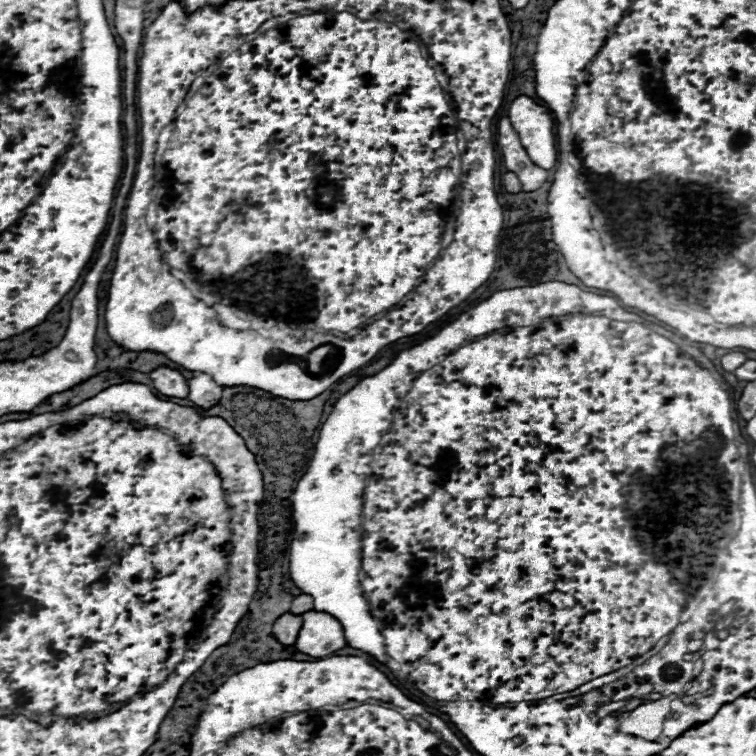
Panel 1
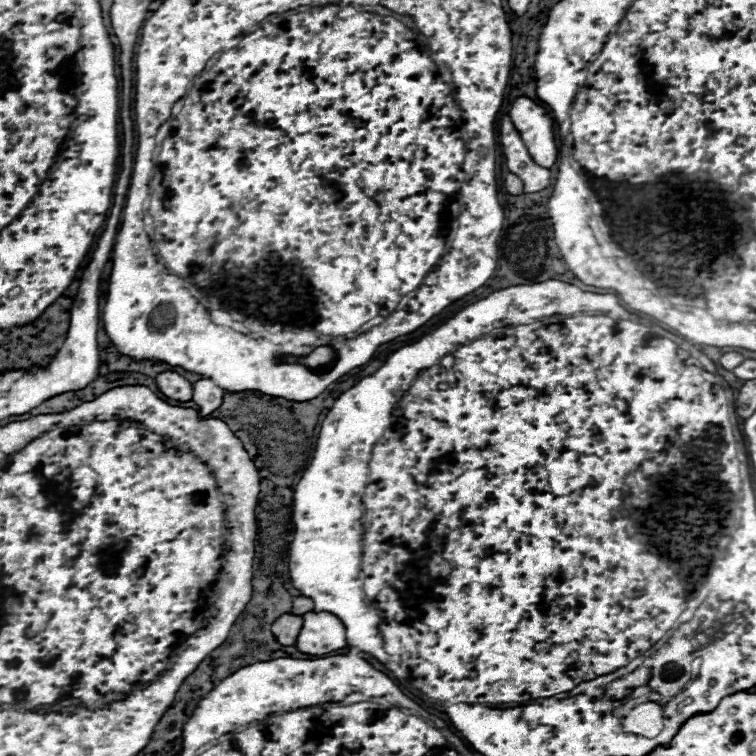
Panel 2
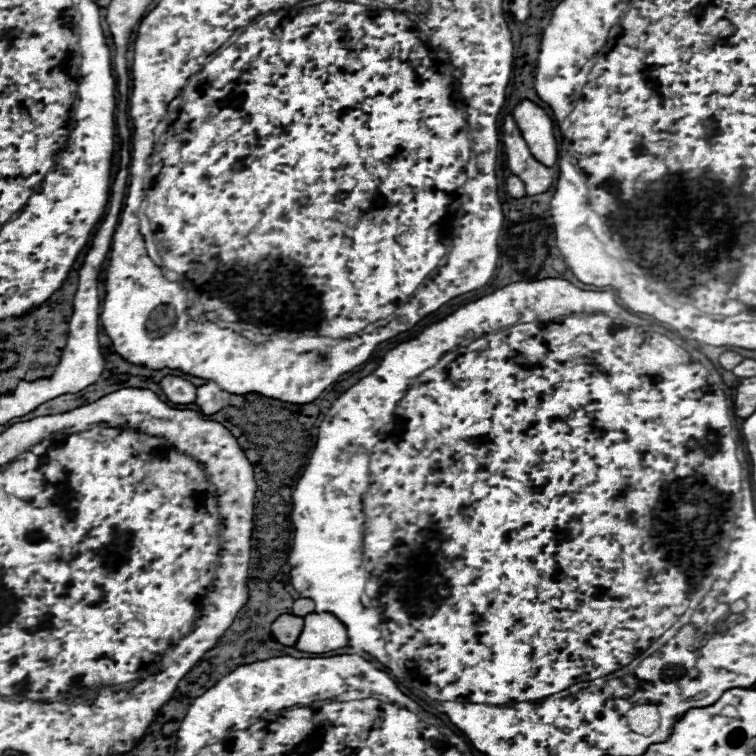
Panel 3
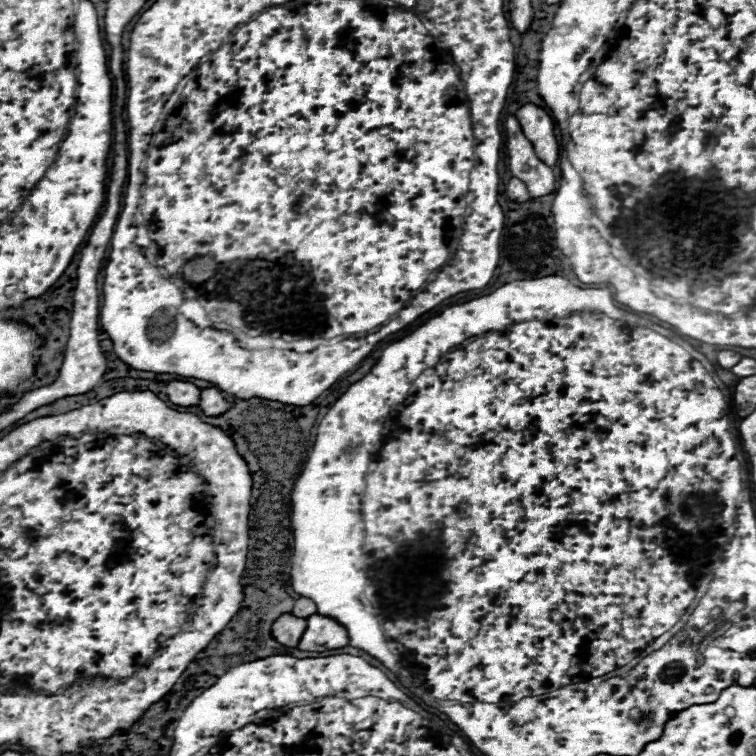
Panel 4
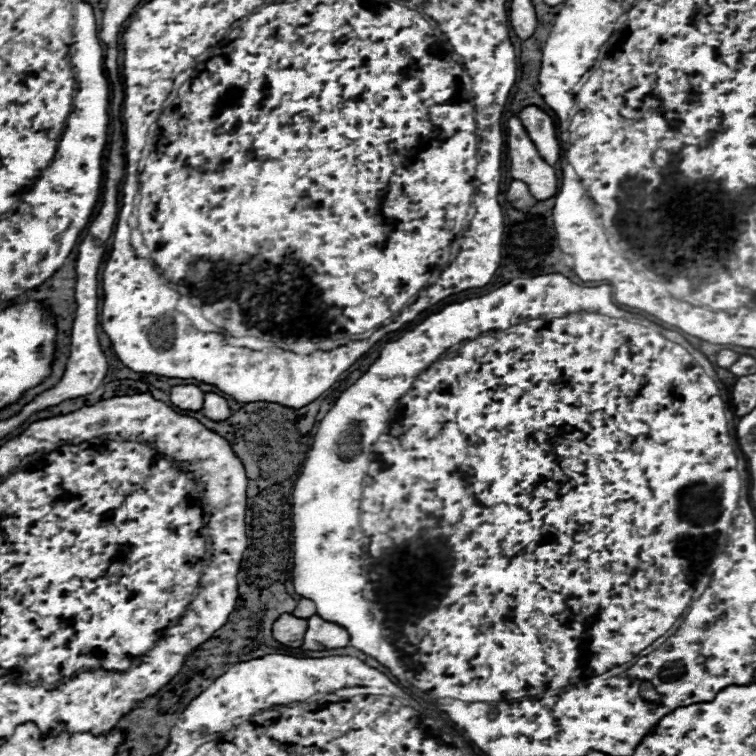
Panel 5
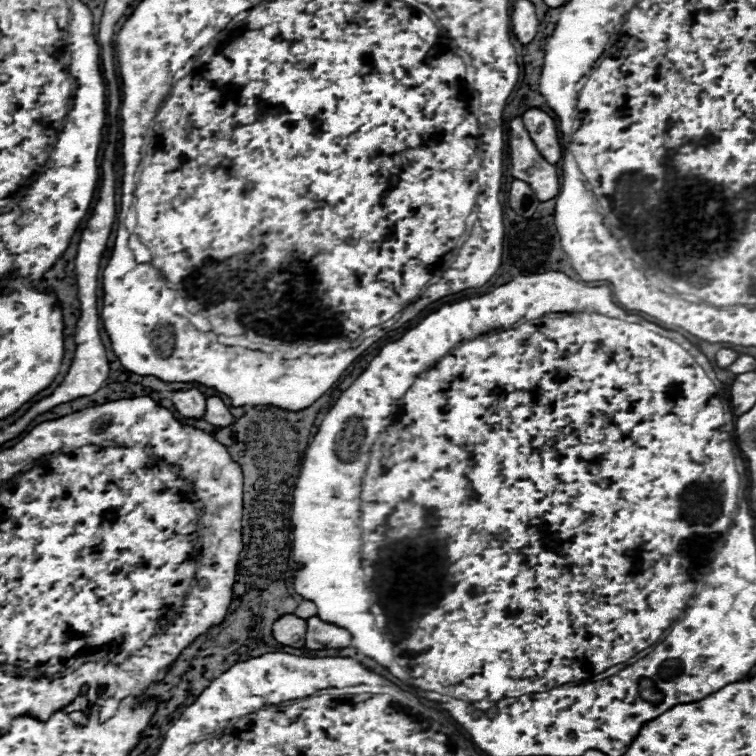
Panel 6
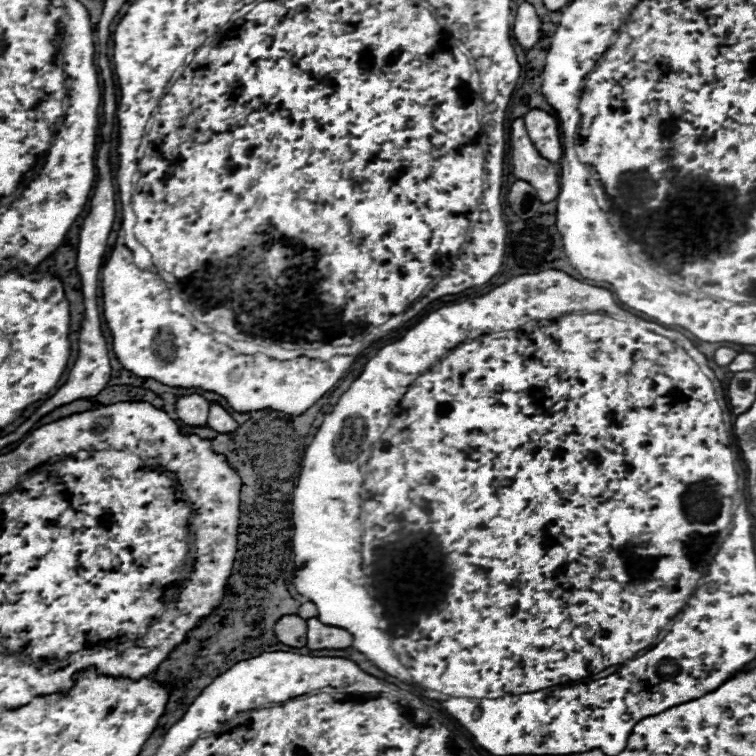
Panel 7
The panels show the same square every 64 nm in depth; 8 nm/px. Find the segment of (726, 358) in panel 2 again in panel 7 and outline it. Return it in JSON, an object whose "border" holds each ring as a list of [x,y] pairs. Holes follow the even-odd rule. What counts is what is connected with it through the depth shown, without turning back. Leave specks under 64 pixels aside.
{"border":[[[718,348],[716,352],[714,352],[714,362],[718,364],[718,366],[728,366],[734,358],[736,358],[736,350],[732,350],[732,348]]]}

